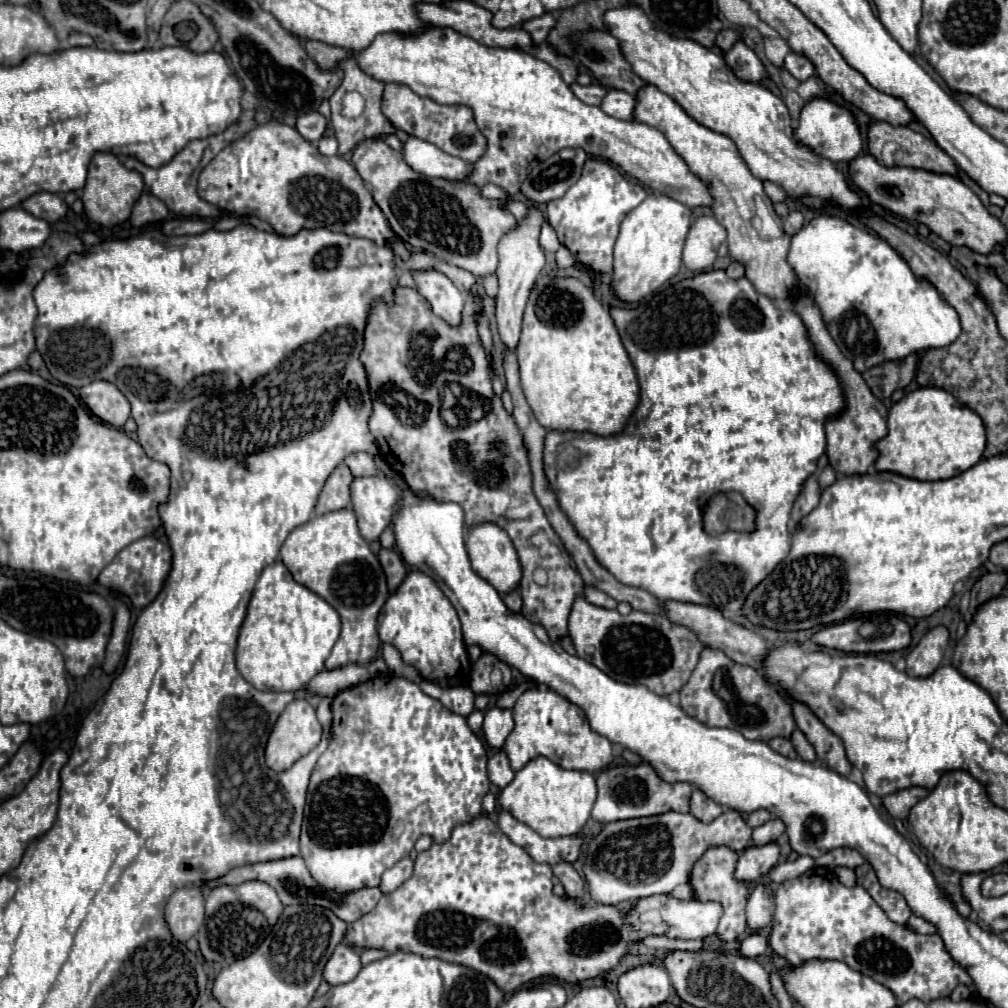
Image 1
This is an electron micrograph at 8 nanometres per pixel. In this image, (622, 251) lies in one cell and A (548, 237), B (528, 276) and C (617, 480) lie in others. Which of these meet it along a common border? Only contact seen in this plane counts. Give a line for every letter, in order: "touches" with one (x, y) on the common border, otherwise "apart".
A: apart
B: apart
C: touches (654, 293)

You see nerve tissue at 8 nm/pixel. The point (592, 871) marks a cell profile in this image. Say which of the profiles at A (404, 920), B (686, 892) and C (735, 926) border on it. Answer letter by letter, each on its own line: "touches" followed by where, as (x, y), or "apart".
A: touches (602, 903)
B: touches (677, 885)
C: touches (705, 852)

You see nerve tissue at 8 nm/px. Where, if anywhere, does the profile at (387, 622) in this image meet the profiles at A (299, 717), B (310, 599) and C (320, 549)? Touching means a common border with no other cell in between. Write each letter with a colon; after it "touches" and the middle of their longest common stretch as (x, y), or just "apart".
A: apart
B: apart
C: touches (377, 618)

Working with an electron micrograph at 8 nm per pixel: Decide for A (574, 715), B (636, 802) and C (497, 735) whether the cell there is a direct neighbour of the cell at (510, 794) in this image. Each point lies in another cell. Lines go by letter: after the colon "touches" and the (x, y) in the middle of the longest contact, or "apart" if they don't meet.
A: touches (557, 765)
B: touches (596, 795)
C: apart

